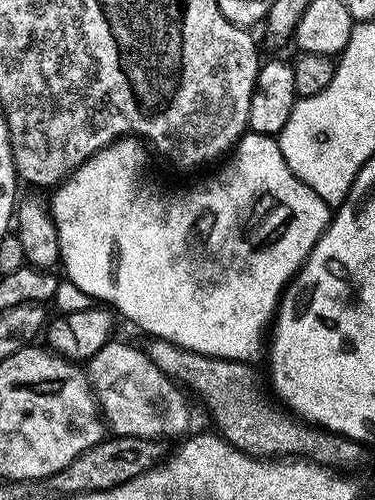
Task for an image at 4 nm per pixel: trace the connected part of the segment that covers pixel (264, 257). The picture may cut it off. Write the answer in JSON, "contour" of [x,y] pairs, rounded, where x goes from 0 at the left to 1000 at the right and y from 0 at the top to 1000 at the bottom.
{"contour":[[[656,262],[656,266],[643,272],[643,280],[632,284],[627,296],[619,300],[616,312],[597,324],[603,330],[595,332],[581,346],[568,346],[560,350],[560,354],[541,356],[528,370],[515,370],[507,374],[507,378],[427,378],[424,372],[405,370],[403,364],[387,362],[384,296],[389,298],[389,292],[379,288],[373,280],[357,278],[347,272],[320,276],[304,282],[301,288],[288,290],[283,298],[264,300],[264,304],[248,314],[235,314],[235,318],[227,320],[227,324],[216,328],[189,352],[173,356],[160,370],[149,372],[149,376],[139,380],[141,402],[136,400],[136,432],[144,446],[152,448],[157,494],[163,496],[160,528],[165,532],[173,530],[171,552],[189,566],[200,566],[200,574],[211,574],[211,582],[229,586],[229,590],[235,590],[251,604],[277,606],[283,612],[299,614],[304,620],[309,620],[315,628],[323,624],[349,648],[368,650],[368,654],[387,666],[400,666],[395,670],[400,676],[421,682],[453,682],[477,694],[507,698],[523,706],[539,706],[555,714],[592,714],[608,722],[651,722],[656,726],[672,724],[677,720],[672,714],[685,714],[693,710],[693,706],[699,712],[701,692],[712,682],[712,660],[720,656],[720,652],[725,652],[731,632],[739,624],[739,604],[749,600],[752,586],[757,586],[760,578],[768,574],[771,564],[792,552],[792,546],[803,538],[803,528],[811,526],[811,522],[816,522],[829,510],[829,502],[840,494],[840,486],[851,476],[856,476],[861,462],[877,450],[877,438],[883,432],[880,410],[861,406],[861,398],[851,398],[851,390],[840,390],[840,382],[829,382],[829,374],[819,374],[819,366],[808,366],[808,358],[797,358],[792,352],[787,352],[787,348],[776,342],[776,334],[765,334],[765,318],[755,318],[755,310],[749,308],[749,286],[739,274],[715,274],[699,266]]]}

